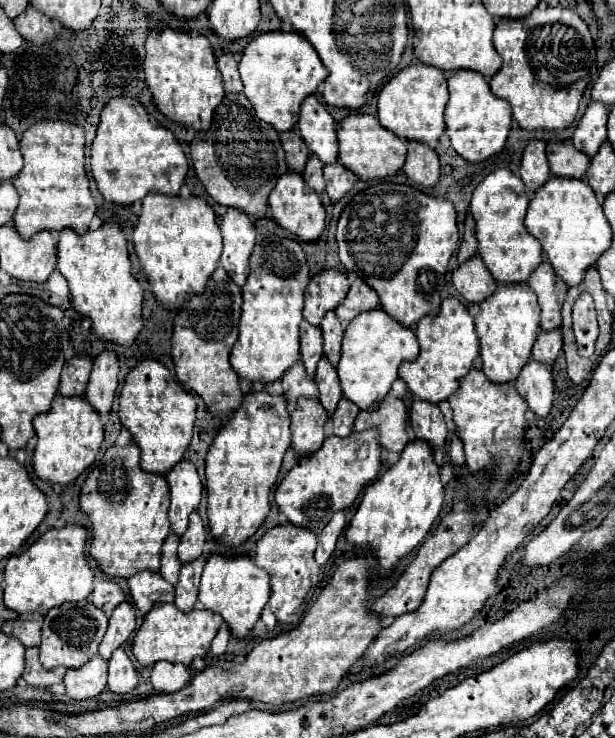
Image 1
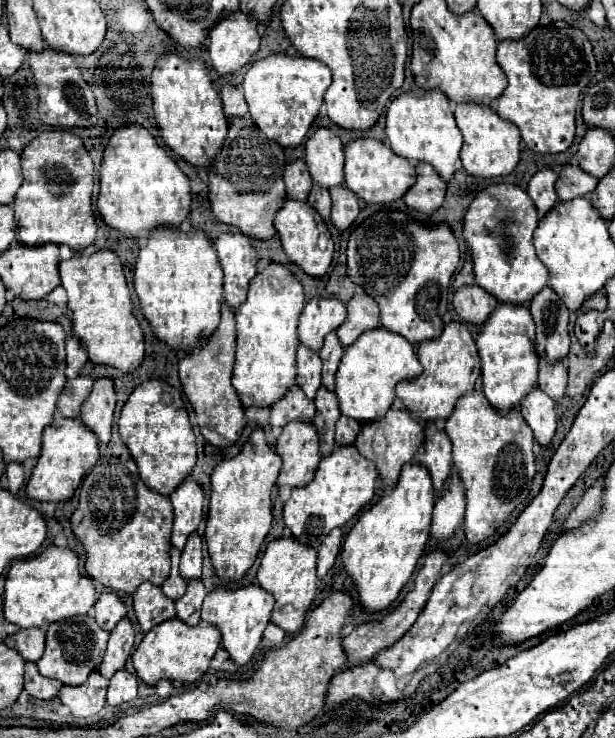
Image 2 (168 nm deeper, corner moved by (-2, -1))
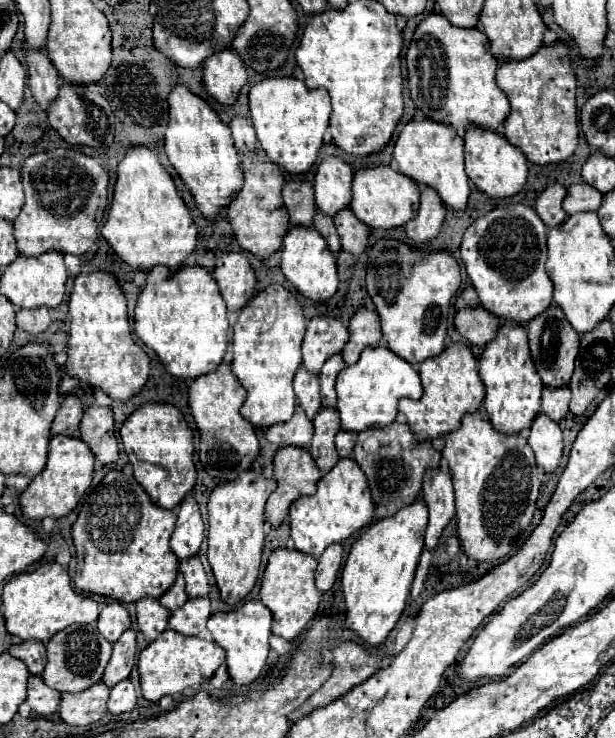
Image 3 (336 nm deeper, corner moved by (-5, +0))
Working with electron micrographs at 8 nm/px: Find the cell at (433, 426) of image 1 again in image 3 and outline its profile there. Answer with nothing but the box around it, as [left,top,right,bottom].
[423,467,455,551]

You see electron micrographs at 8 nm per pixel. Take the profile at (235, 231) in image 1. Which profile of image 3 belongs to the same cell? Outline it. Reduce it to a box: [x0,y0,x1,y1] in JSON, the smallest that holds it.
[213,253,255,311]

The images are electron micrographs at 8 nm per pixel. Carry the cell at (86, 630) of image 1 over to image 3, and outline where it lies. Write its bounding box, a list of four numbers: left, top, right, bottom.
[41,625,113,693]

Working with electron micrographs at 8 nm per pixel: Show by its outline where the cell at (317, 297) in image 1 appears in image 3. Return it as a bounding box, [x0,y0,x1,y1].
[303,317,349,375]

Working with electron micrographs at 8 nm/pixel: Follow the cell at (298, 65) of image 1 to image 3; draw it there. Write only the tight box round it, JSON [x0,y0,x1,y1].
[249,77,331,175]

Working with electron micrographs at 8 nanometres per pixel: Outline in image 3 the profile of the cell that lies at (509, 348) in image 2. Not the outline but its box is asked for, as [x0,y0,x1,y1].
[479,323,543,435]

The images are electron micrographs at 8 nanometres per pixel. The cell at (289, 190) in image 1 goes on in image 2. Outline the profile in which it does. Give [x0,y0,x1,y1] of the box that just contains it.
[274,198,334,276]

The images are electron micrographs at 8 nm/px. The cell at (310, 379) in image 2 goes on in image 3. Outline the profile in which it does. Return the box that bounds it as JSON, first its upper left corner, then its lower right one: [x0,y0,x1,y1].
[295,367,321,421]

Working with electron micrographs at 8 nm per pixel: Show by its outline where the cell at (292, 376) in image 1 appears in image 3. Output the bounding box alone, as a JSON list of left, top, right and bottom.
[267,409,313,449]

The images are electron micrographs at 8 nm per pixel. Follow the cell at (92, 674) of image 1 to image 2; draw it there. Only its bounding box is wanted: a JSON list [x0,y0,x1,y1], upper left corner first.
[60,672,108,718]

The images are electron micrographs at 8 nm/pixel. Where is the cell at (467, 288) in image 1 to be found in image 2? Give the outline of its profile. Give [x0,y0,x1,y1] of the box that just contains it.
[452,284,498,324]

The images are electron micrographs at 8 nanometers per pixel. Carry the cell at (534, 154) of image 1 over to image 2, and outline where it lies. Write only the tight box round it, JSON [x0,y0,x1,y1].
[526,168,558,216]

